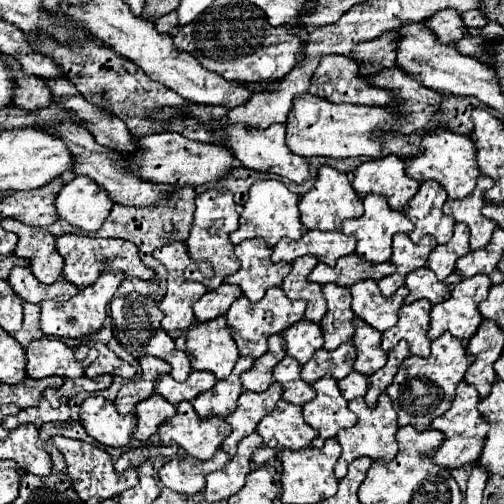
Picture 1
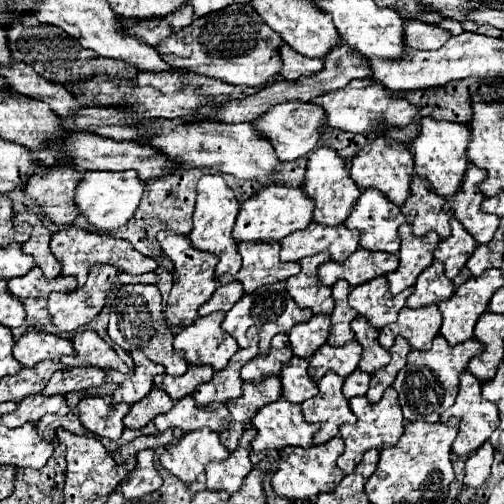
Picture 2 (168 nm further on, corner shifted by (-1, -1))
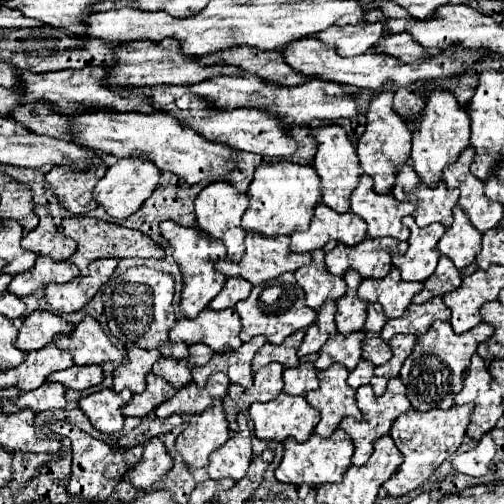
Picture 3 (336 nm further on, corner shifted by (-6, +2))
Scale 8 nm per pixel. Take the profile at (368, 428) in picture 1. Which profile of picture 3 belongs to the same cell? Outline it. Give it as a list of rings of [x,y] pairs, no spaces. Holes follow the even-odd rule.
[[[395,377],[395,379],[389,381],[387,391],[385,391],[381,397],[375,397],[371,385],[359,387],[359,389],[357,389],[357,407],[359,407],[359,411],[363,413],[363,419],[361,419],[361,421],[355,421],[353,417],[345,417],[339,427],[343,427],[343,431],[347,431],[347,433],[351,435],[351,439],[353,439],[353,443],[355,443],[355,453],[353,453],[353,457],[351,457],[351,465],[365,465],[365,463],[369,461],[371,453],[373,453],[373,443],[375,443],[379,437],[387,435],[389,429],[391,429],[391,425],[397,421],[397,417],[399,417],[401,413],[407,413],[411,405],[409,405],[409,399],[407,399],[407,395],[405,395],[405,385],[401,383],[399,377]]]

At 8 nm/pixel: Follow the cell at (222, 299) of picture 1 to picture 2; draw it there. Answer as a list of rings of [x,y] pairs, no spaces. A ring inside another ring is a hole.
[[[230,282],[226,286],[218,286],[214,296],[200,308],[200,316],[206,316],[206,314],[218,312],[218,310],[228,312],[240,300],[242,294],[244,294],[244,290],[242,290],[240,282]]]

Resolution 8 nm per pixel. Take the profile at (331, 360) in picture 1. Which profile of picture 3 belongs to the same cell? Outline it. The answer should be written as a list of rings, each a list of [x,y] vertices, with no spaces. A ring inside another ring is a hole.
[[[339,333],[335,337],[331,337],[319,351],[319,359],[315,361],[315,367],[319,371],[327,369],[333,363],[341,363],[347,367],[347,371],[353,371],[357,367],[357,363],[361,361],[361,343],[363,343],[365,335],[359,333],[351,333],[349,337],[341,337]]]

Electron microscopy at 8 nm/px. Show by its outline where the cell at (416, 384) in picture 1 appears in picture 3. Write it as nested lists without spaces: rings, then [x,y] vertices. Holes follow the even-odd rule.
[[[435,321],[429,327],[429,331],[417,339],[413,353],[407,357],[399,373],[399,377],[407,387],[407,397],[411,401],[411,407],[417,411],[449,409],[453,405],[453,397],[461,391],[465,373],[469,369],[469,361],[475,355],[477,345],[487,341],[491,333],[493,333],[491,325],[479,323],[471,331],[457,335],[453,333],[447,321]]]

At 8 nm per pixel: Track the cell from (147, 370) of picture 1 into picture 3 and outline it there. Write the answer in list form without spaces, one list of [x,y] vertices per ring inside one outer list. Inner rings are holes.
[[[139,347],[127,349],[127,363],[119,365],[113,371],[113,389],[119,393],[123,387],[131,389],[131,393],[143,393],[145,391],[145,377],[151,373],[151,367],[155,361],[161,359],[159,351],[145,351]]]

